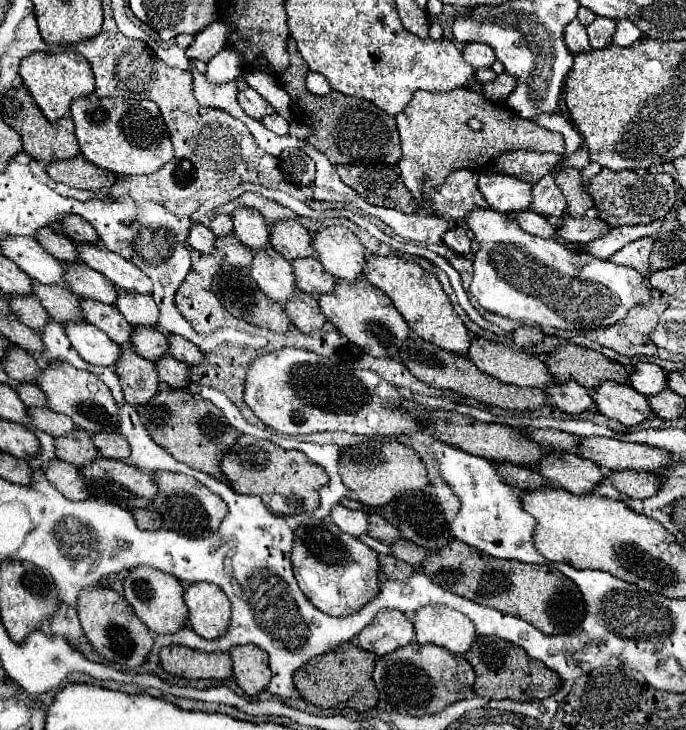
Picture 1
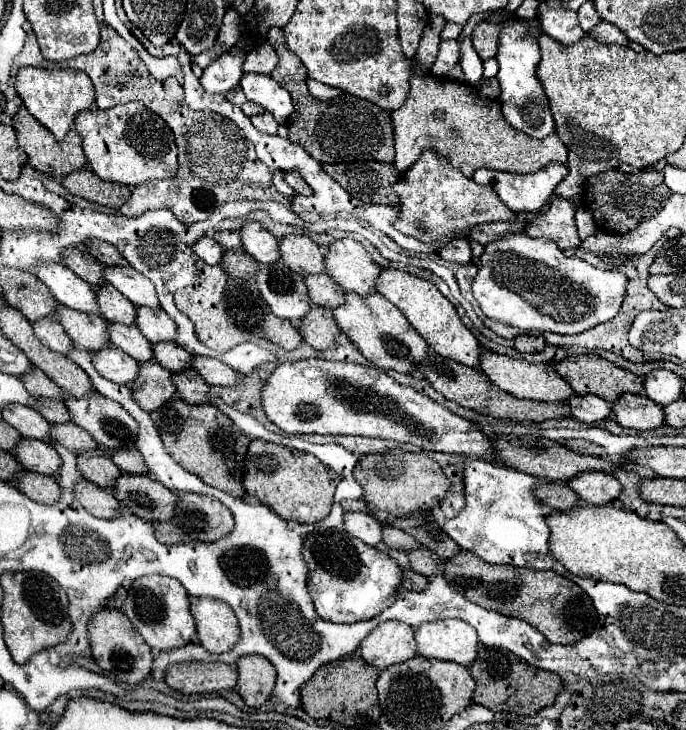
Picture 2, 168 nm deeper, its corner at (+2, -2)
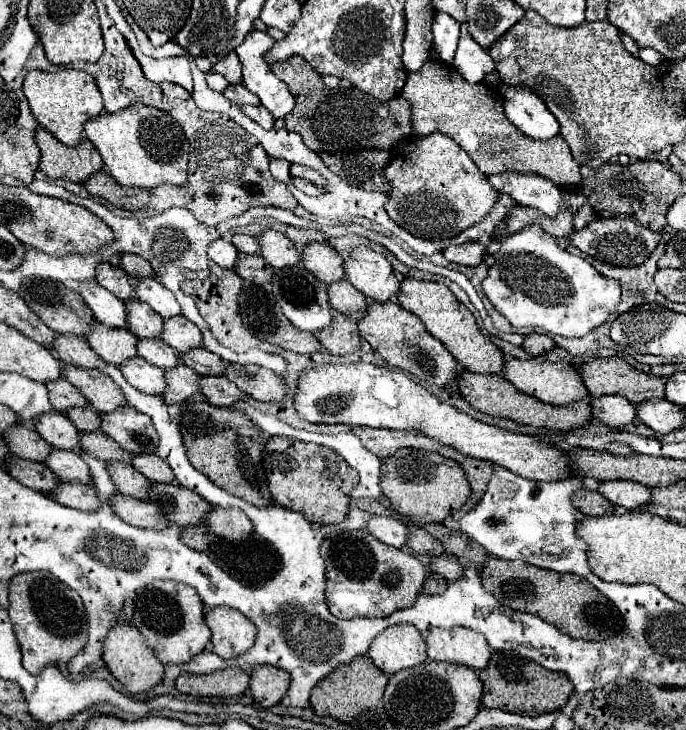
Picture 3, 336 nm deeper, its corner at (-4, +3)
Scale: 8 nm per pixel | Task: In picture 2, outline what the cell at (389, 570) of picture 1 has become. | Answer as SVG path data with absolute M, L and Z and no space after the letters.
M411 569L403 571L403 583L401 585L405 589L409 589L409 591L423 591L427 587L427 583L429 583L429 579L425 575L419 575L419 573L411 571Z

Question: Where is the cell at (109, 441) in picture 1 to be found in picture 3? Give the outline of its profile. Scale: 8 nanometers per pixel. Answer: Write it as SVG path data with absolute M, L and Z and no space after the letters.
M137 454L133 456L135 470L139 470L145 478L149 478L151 482L173 482L175 476L171 472L171 468L157 456L157 454Z

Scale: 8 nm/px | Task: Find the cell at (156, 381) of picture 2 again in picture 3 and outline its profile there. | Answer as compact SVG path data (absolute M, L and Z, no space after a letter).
M183 364L173 366L173 370L165 370L165 380L167 388L161 398L167 404L179 404L199 392L199 374Z

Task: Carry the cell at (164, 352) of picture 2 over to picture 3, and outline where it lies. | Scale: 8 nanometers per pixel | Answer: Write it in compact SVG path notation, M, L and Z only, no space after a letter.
M205 348L189 350L189 354L183 354L183 358L185 358L183 364L197 370L199 374L215 374L215 376L225 374L223 360L217 354L205 350Z

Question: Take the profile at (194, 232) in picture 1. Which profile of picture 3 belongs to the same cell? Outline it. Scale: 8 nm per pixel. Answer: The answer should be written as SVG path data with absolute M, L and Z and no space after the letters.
M217 238L215 242L209 244L209 258L221 268L233 268L237 260L237 250L229 240Z

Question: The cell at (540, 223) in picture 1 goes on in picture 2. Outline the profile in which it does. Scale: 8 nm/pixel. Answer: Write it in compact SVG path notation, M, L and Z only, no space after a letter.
M423 151L421 157L405 173L401 173L393 191L399 197L399 219L393 227L423 243L443 241L453 233L473 229L481 223L515 219L515 213L501 203L491 187L477 185L459 169L451 167L447 159L437 157L435 151Z

